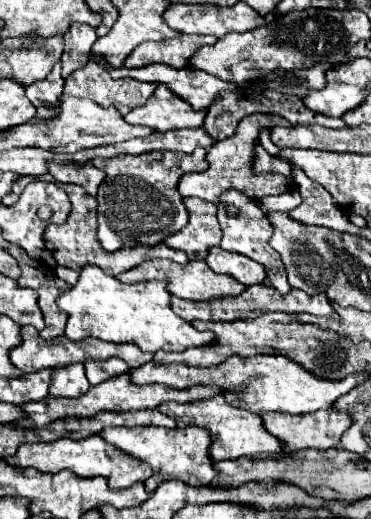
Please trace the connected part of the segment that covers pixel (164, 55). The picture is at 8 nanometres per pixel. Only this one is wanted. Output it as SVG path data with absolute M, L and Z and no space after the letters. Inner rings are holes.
M175 36L171 40L161 40L161 42L143 42L127 60L123 62L125 68L139 68L147 66L153 62L169 64L171 68L183 68L187 66L187 60L193 56L195 50L199 50L205 44L215 44L215 36Z

